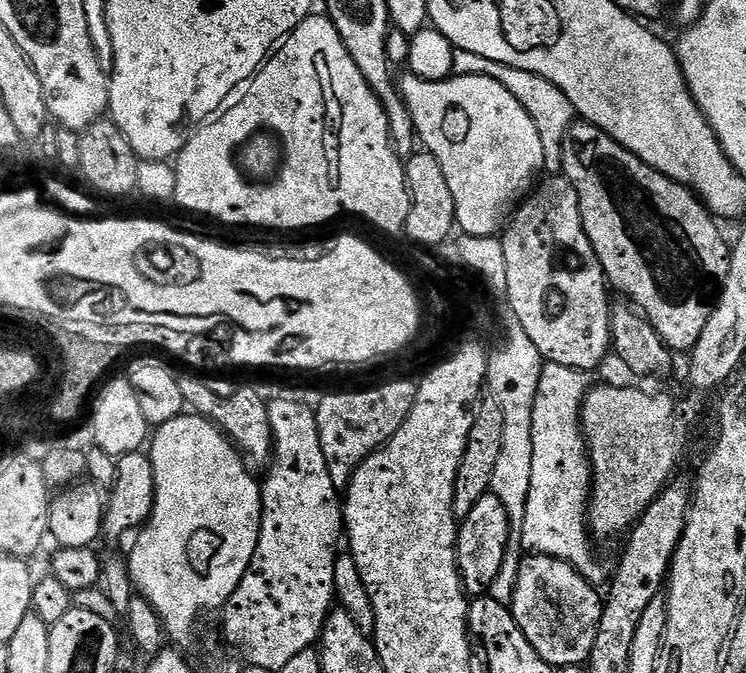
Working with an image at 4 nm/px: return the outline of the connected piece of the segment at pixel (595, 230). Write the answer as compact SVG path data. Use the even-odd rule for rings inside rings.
M577 119L571 126L564 139L564 163L562 165L563 179L568 180L574 186L578 194L578 202L582 210L582 226L594 246L594 254L598 254L600 265L604 275L611 287L620 292L625 292L627 299L649 320L654 326L656 333L664 339L664 343L672 349L673 353L691 353L693 346L702 338L702 329L712 313L712 306L716 303L718 289L722 283L722 277L728 272L730 266L730 244L724 241L724 236L720 233L721 225L717 217L713 216L704 206L704 201L692 191L691 188L684 187L671 180L668 176L663 176L658 170L654 170L646 162L642 162L630 150L626 150L612 136L607 136L598 126L594 126L589 120Z

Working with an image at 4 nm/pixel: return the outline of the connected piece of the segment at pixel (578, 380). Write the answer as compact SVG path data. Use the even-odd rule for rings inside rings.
M548 362L542 370L542 378L538 378L538 394L534 398L534 467L530 473L530 494L526 498L526 518L522 518L518 535L520 547L525 553L565 560L570 566L577 568L591 584L600 586L605 583L606 572L604 576L603 566L592 561L594 540L588 527L592 462L588 458L588 445L584 443L584 429L580 427L580 408L584 405L586 389L589 387L584 376L587 375L581 369Z

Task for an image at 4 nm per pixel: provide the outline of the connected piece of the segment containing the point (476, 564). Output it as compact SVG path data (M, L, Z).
M491 494L481 498L470 510L470 518L459 521L456 534L456 564L460 567L460 581L464 583L465 593L475 598L491 593L494 578L498 578L498 570L502 570L502 558L506 558L508 540L514 535L510 518L506 514L506 506L498 502Z

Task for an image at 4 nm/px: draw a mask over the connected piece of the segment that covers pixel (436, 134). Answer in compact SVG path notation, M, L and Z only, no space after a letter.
M404 74L404 77L399 77L398 87L400 89L400 97L404 100L404 105L410 110L410 118L414 118L416 135L422 138L426 152L437 160L438 166L442 170L442 177L446 178L446 186L450 188L450 195L454 200L456 228L463 235L473 238L495 237L507 225L510 217L520 207L525 197L533 191L534 183L532 184L532 179L535 178L536 171L541 171L544 168L544 146L546 140L545 137L540 137L542 132L541 129L534 126L534 118L530 118L530 114L526 110L522 110L521 97L510 94L510 90L506 90L506 86L502 86L502 82L494 82L494 78L486 78L485 76L462 76L456 74L447 80L430 82L411 74Z

